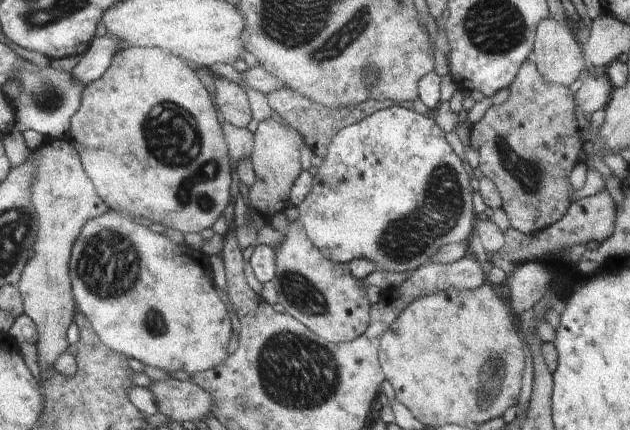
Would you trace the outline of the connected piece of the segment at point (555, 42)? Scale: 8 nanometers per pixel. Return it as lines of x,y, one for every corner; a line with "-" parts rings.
552,18
540,20
536,26
529,57
547,83
567,87
578,77
582,77
584,56
580,44
573,35
573,29
571,24
560,24

